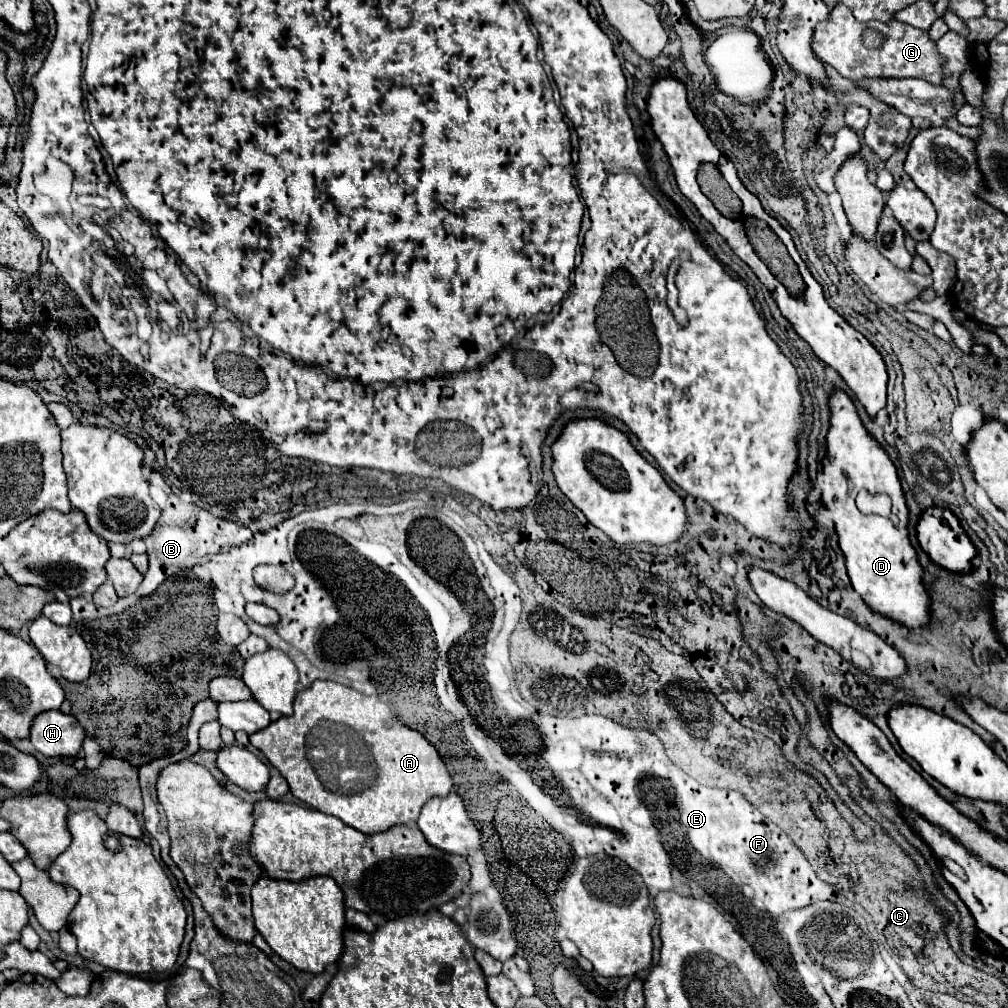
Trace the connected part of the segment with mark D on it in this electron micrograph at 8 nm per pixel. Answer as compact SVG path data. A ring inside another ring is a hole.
M836 391L830 397L830 409L832 427L826 435L828 453L820 487L822 501L840 537L840 549L846 557L852 587L876 613L884 613L900 621L900 625L924 625L924 621L928 621L928 591L924 589L924 571L918 563L918 553L908 537L908 507L896 467L888 453L868 435L846 393ZM860 489L866 489L870 495L886 493L892 499L892 513L900 519L900 525L894 527L886 517L862 515L854 503Z

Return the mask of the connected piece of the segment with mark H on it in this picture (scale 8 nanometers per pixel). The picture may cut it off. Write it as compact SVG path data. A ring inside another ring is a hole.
M44 711L32 721L30 743L48 757L76 757L82 749L86 733L72 715L60 711Z

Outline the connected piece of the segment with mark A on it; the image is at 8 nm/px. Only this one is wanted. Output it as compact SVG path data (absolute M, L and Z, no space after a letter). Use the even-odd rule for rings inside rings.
M314 681L310 687L298 691L294 699L294 715L280 717L266 729L252 733L250 743L258 747L282 773L294 797L326 815L340 817L346 825L366 835L386 831L394 825L412 823L418 819L420 809L428 799L446 797L450 793L450 775L434 745L430 745L418 731L396 719L390 707L380 701L380 697L368 697L334 681ZM322 719L340 721L352 727L370 745L372 757L380 767L374 787L350 795L338 795L324 789L304 755L304 737Z

